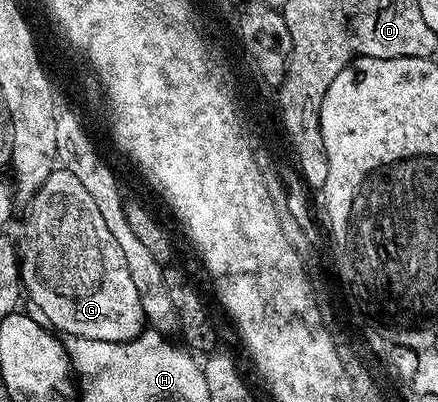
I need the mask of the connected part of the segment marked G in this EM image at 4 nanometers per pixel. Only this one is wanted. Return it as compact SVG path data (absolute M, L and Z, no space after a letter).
M55 168L49 178L42 183L30 204L32 210L32 230L28 233L28 250L23 250L20 263L20 279L23 292L44 312L47 324L69 338L85 337L91 341L134 341L146 329L146 318L142 299L138 297L138 287L130 277L130 267L122 255L122 247L110 235L98 203L82 187L78 175Z

